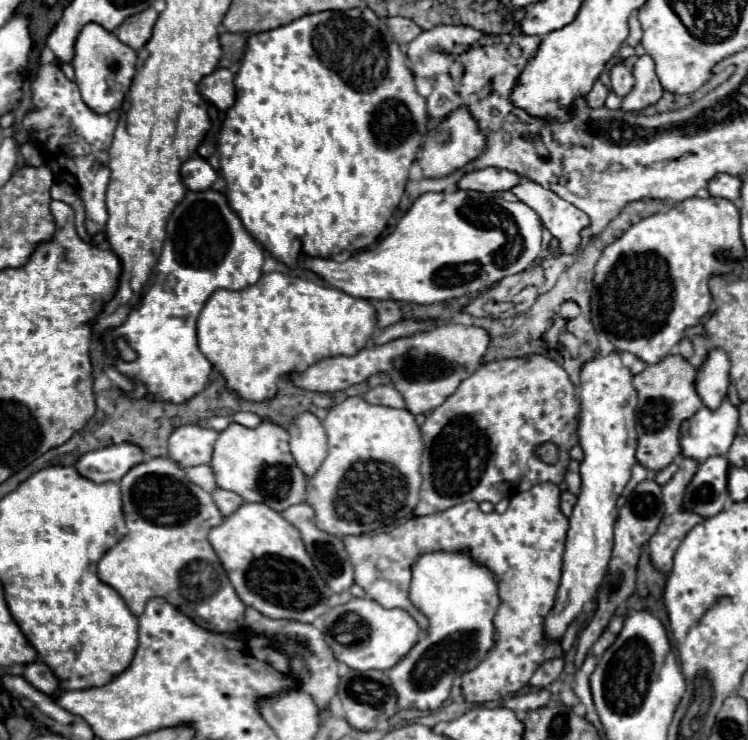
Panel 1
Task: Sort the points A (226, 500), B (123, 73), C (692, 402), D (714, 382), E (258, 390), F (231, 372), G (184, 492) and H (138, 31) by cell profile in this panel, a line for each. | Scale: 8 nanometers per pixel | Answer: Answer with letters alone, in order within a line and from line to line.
A
B
C
D
E F
G
H

